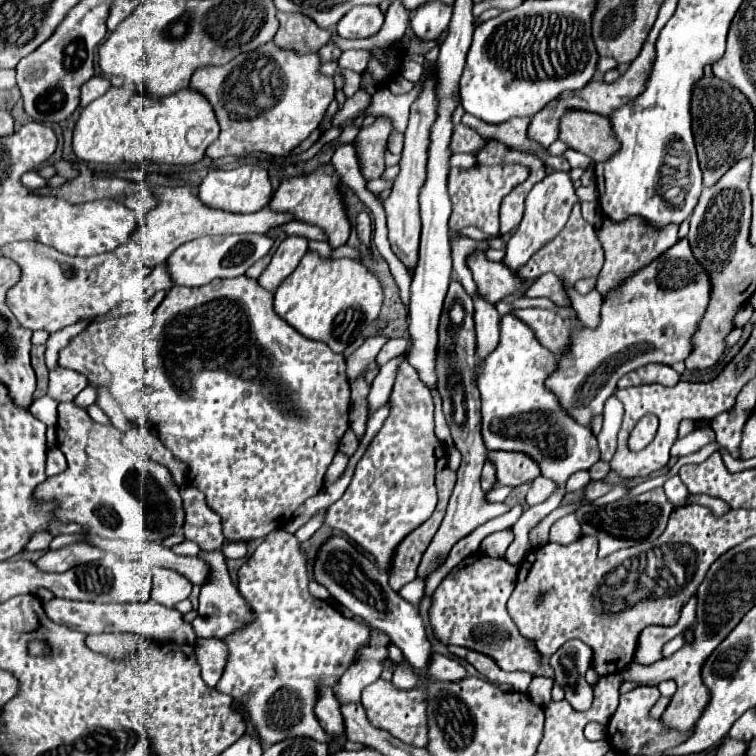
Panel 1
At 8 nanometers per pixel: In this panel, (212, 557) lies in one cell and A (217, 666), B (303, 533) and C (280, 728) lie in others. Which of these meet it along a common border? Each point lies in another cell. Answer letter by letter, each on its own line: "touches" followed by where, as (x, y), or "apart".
A: touches (210, 637)
B: apart
C: touches (248, 613)

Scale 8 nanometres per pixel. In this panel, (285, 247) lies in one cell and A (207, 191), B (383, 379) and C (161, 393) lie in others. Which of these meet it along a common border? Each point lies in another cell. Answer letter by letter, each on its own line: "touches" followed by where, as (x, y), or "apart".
A: apart
B: apart
C: touches (262, 286)

